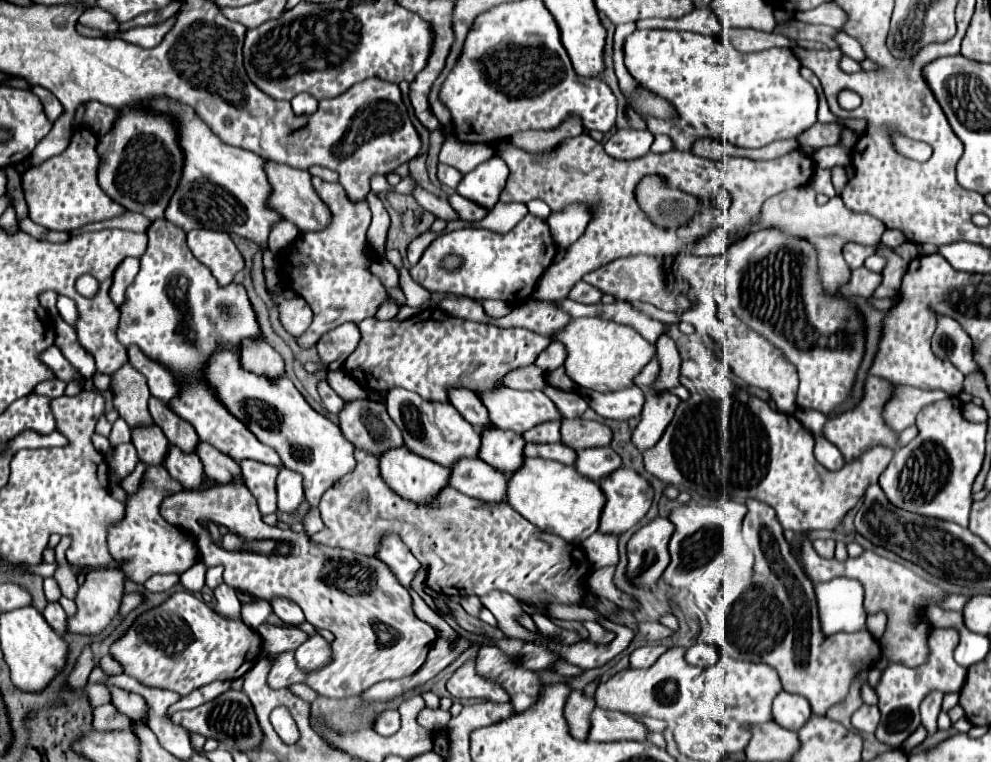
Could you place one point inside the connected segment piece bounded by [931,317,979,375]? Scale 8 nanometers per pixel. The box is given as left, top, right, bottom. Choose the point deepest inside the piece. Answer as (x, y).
(949, 336)

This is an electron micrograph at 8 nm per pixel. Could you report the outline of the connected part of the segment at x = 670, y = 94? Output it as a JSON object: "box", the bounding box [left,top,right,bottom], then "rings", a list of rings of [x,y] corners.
{"box":[623,29,817,151],"rings":[[[635,29],[623,45],[625,67],[637,85],[669,101],[677,115],[673,119],[655,119],[641,115],[647,129],[663,133],[673,141],[673,149],[691,151],[697,139],[723,139],[737,147],[765,147],[779,139],[795,139],[817,121],[817,93],[809,81],[799,75],[799,61],[791,49],[769,49],[759,53],[739,53],[729,41],[705,37],[687,31],[641,31]]]}

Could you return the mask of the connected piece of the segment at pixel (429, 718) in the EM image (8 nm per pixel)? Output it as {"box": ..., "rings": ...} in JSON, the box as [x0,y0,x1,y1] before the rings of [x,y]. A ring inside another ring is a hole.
{"box":[417,707,451,731],"rings":[[[423,707],[419,717],[417,717],[417,723],[429,731],[439,731],[439,729],[445,729],[451,714],[449,711],[443,709],[429,709],[429,707]]]}

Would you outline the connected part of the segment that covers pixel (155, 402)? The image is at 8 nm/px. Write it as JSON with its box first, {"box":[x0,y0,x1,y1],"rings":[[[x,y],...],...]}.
{"box":[149,397,199,453],"rings":[[[151,397],[149,399],[149,413],[151,413],[155,425],[159,425],[161,431],[165,433],[169,443],[177,445],[185,453],[195,451],[195,445],[199,443],[199,437],[195,435],[195,429],[185,419],[179,419],[179,415],[175,415],[171,411],[171,407],[167,407],[167,401]]]}

